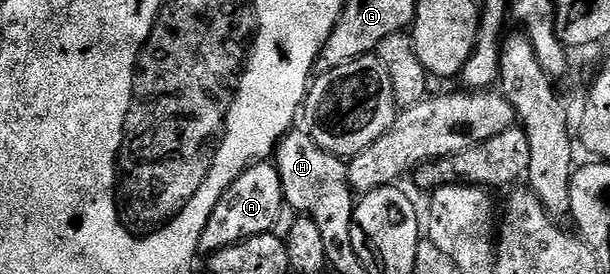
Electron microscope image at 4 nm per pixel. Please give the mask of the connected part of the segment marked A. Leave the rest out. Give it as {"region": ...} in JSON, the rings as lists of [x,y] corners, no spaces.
{"region":[[[263,160],[248,166],[226,189],[224,196],[220,196],[216,208],[212,208],[212,216],[208,216],[208,224],[204,224],[204,232],[200,236],[199,255],[209,256],[220,248],[228,248],[232,244],[244,241],[245,238],[271,233],[283,204],[278,167],[273,161]]]}

